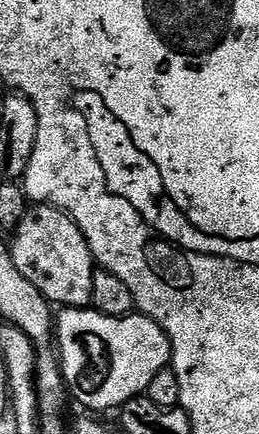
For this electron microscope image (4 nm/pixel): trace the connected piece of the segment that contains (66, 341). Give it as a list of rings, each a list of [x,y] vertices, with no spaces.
[[[63,308],[58,311],[53,326],[57,339],[59,369],[63,371],[66,389],[83,406],[91,410],[118,411],[129,400],[146,395],[149,383],[157,372],[168,369],[171,361],[171,341],[152,318],[144,314],[128,314],[126,318],[105,316],[93,308]]]

